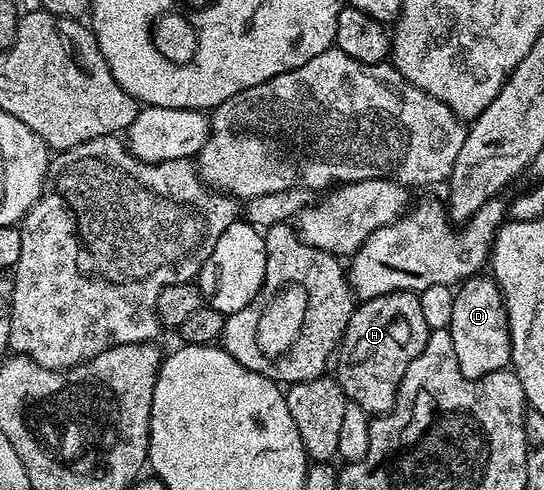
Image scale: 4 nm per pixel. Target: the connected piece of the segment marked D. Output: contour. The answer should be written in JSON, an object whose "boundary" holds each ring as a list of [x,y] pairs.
{"boundary":[[[475,276],[466,279],[454,290],[452,320],[448,327],[456,360],[465,378],[482,378],[497,370],[505,370],[510,360],[510,325],[500,288],[493,277]]]}

